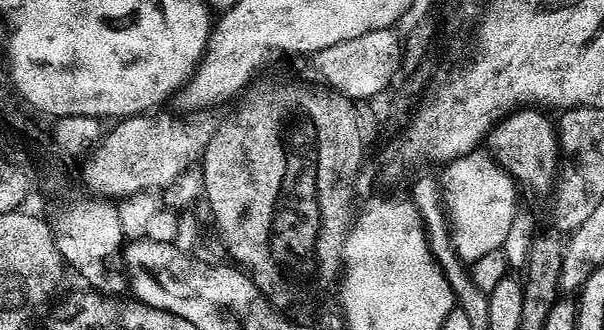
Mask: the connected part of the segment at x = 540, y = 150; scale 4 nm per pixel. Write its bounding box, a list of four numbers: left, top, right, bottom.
[486,109,558,188]

